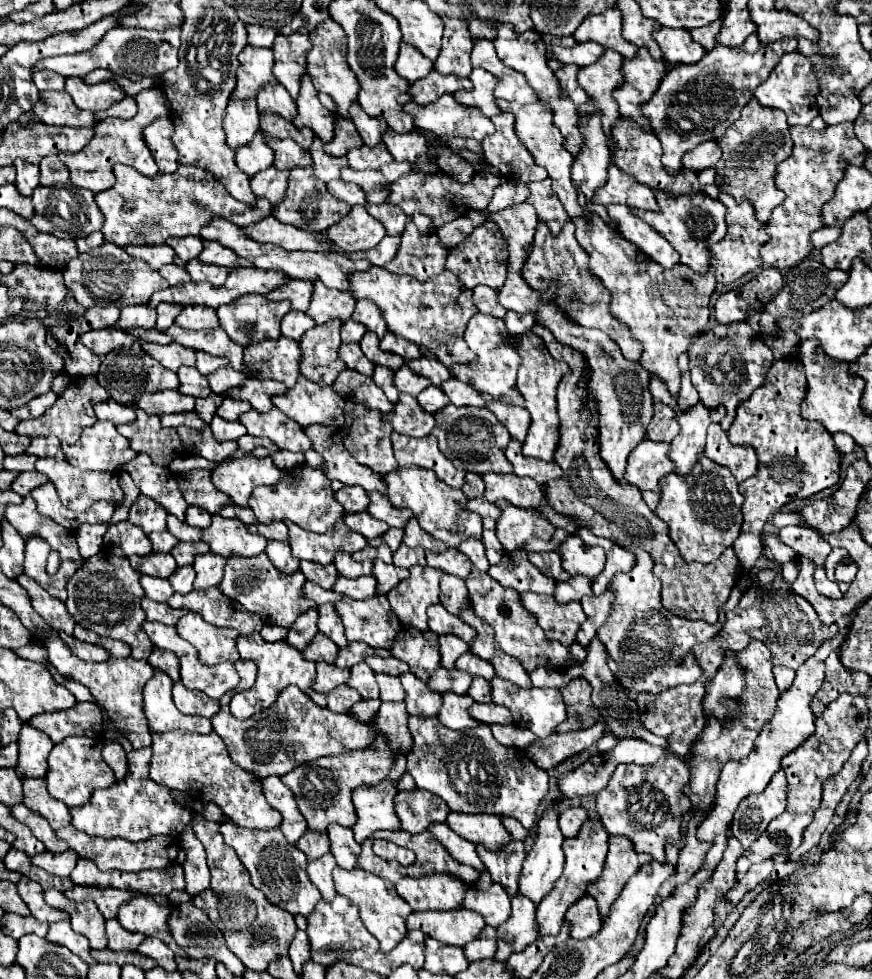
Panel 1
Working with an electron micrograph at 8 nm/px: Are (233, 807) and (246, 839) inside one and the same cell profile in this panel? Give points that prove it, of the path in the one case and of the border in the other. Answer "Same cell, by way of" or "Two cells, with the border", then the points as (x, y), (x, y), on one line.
Two cells, with the border (190, 797), (215, 803), (224, 811), (225, 816), (229, 820), (239, 824), (240, 827), (267, 831), (268, 829), (280, 826)

